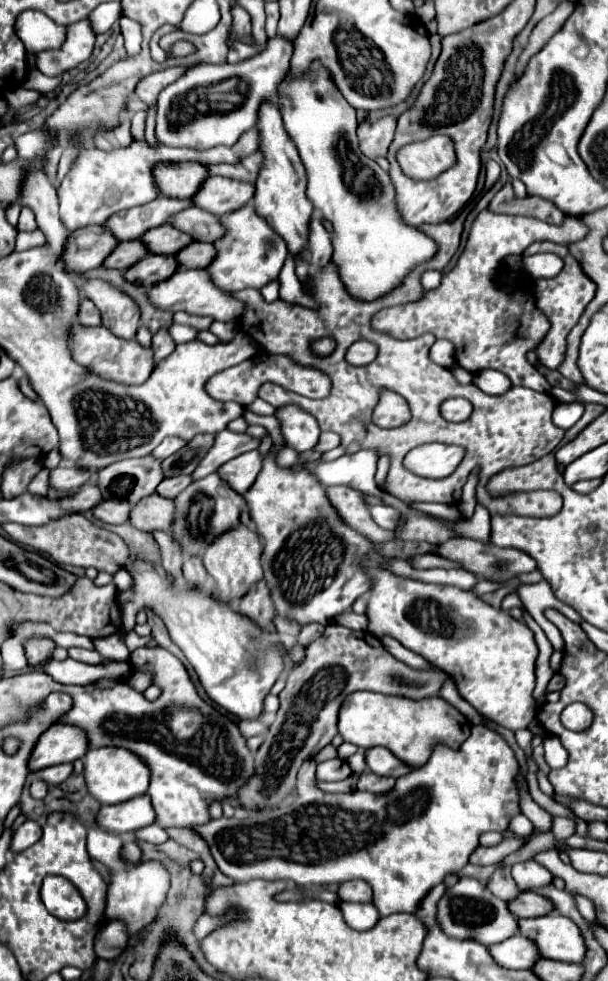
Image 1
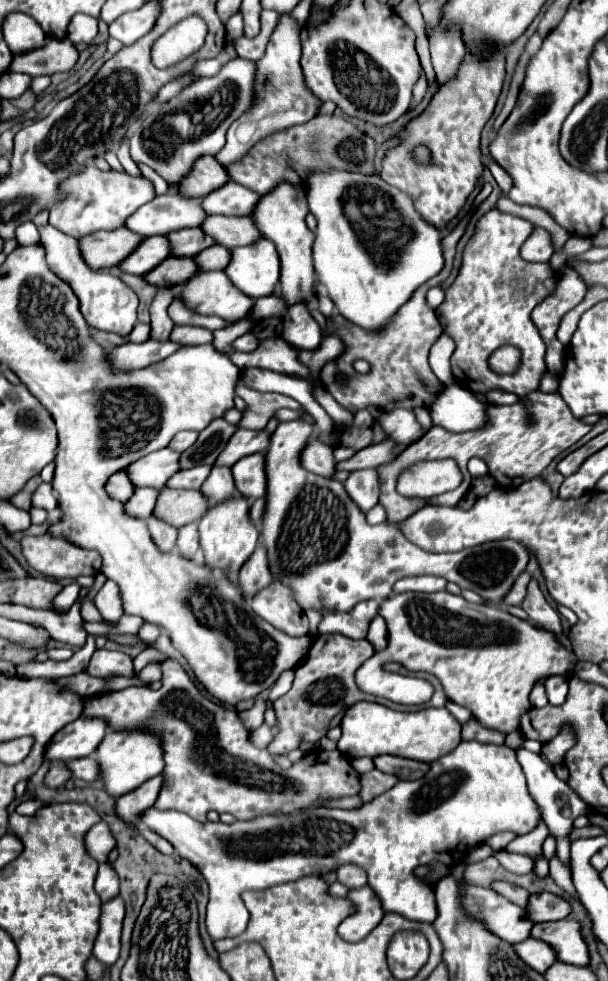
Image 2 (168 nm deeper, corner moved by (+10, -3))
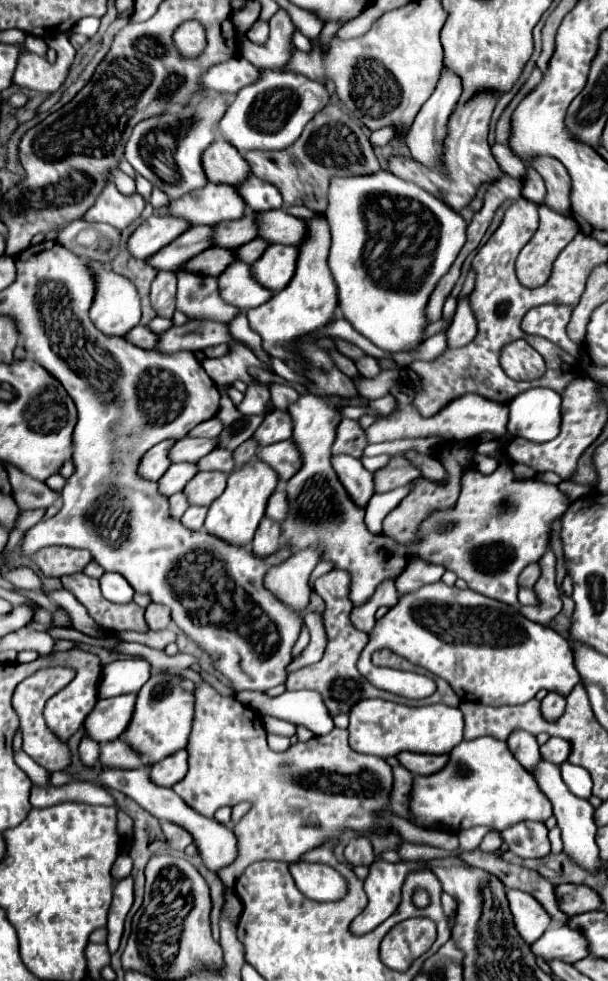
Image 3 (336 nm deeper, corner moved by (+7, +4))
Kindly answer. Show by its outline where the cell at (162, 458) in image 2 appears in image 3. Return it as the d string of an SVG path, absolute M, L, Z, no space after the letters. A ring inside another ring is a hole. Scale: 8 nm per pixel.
M184 437L184 441L178 441L172 447L172 463L182 463L182 461L200 461L200 457L208 455L210 451L214 451L218 447L218 439L192 439L192 437Z

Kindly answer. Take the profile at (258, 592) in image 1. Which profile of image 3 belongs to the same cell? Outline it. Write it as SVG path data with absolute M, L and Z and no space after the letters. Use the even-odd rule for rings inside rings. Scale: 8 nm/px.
M264 517L260 521L260 527L256 531L256 537L252 539L252 551L266 557L274 553L280 545L280 523L272 521L270 517Z

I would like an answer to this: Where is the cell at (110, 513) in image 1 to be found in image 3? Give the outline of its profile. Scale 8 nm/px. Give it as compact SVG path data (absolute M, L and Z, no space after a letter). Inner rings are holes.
M174 463L164 477L158 481L160 485L160 493L164 493L166 497L170 497L172 493L178 493L184 489L184 485L198 473L200 469L196 469L196 463Z

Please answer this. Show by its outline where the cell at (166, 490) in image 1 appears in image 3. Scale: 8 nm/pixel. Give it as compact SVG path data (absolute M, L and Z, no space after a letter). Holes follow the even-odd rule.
M216 449L216 451L208 453L206 457L202 457L198 461L198 467L200 467L200 471L224 471L224 473L232 473L234 471L232 451Z

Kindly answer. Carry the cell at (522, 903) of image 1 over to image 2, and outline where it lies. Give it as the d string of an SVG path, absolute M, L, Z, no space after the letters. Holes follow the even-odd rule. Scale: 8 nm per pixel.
M549 892L541 894L531 894L529 902L525 906L525 916L535 922L553 922L553 920L563 920L569 916L569 904L561 898L555 898Z

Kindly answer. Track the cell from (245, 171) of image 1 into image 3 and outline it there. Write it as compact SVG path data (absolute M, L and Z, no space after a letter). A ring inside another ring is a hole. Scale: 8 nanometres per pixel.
M328 105L320 113L316 113L316 117L312 117L312 121L308 121L308 125L304 127L304 133L298 137L298 141L288 149L248 151L244 153L244 159L250 163L252 175L280 189L284 197L282 209L290 205L304 205L318 215L324 215L324 209L328 207L326 183L332 177L372 175L380 171L380 163L362 125L336 105Z

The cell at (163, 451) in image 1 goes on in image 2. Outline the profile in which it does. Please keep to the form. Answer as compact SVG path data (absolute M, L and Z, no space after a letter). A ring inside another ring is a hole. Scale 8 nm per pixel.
M179 432L171 442L169 442L169 448L177 450L177 452L183 452L187 450L195 440L197 440L197 432Z

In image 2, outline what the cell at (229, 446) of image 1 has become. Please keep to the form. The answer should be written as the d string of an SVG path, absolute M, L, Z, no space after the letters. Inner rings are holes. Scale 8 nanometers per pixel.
M237 428L235 434L225 444L225 448L221 450L221 454L217 456L213 466L231 466L243 456L263 452L267 446L269 446L269 434L265 430Z

